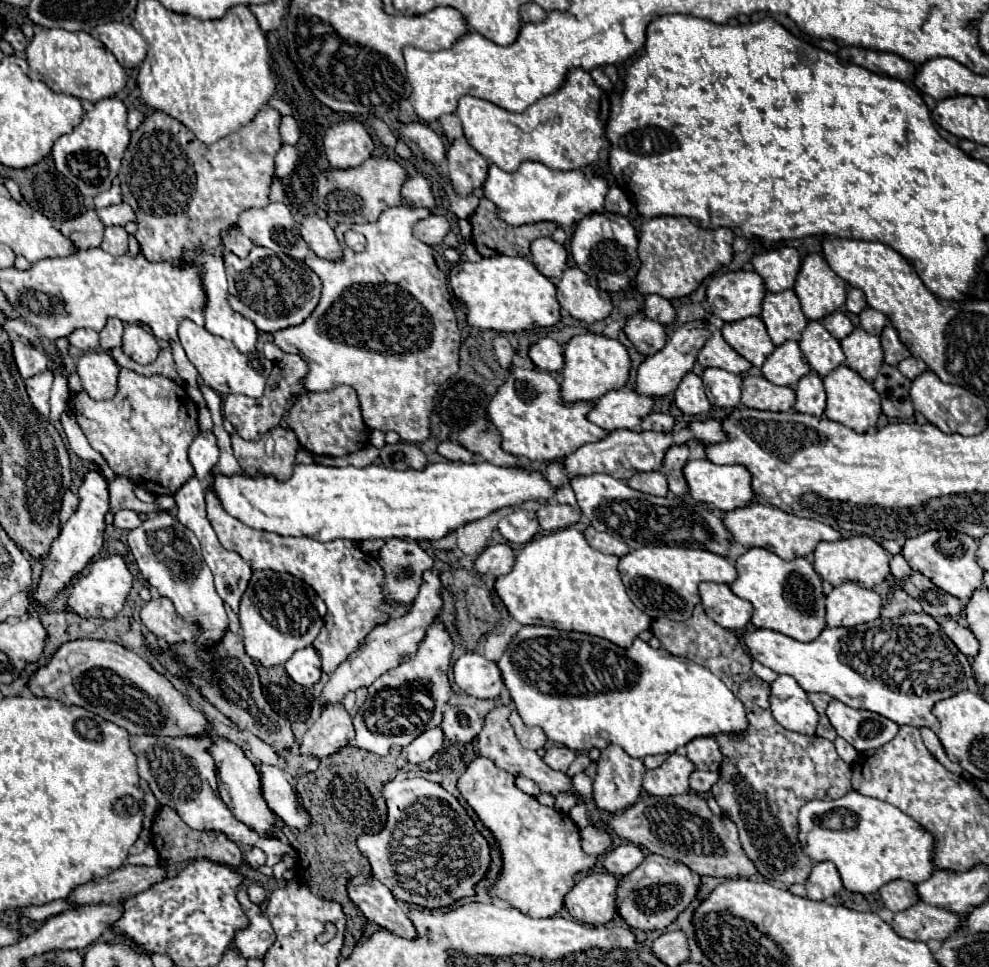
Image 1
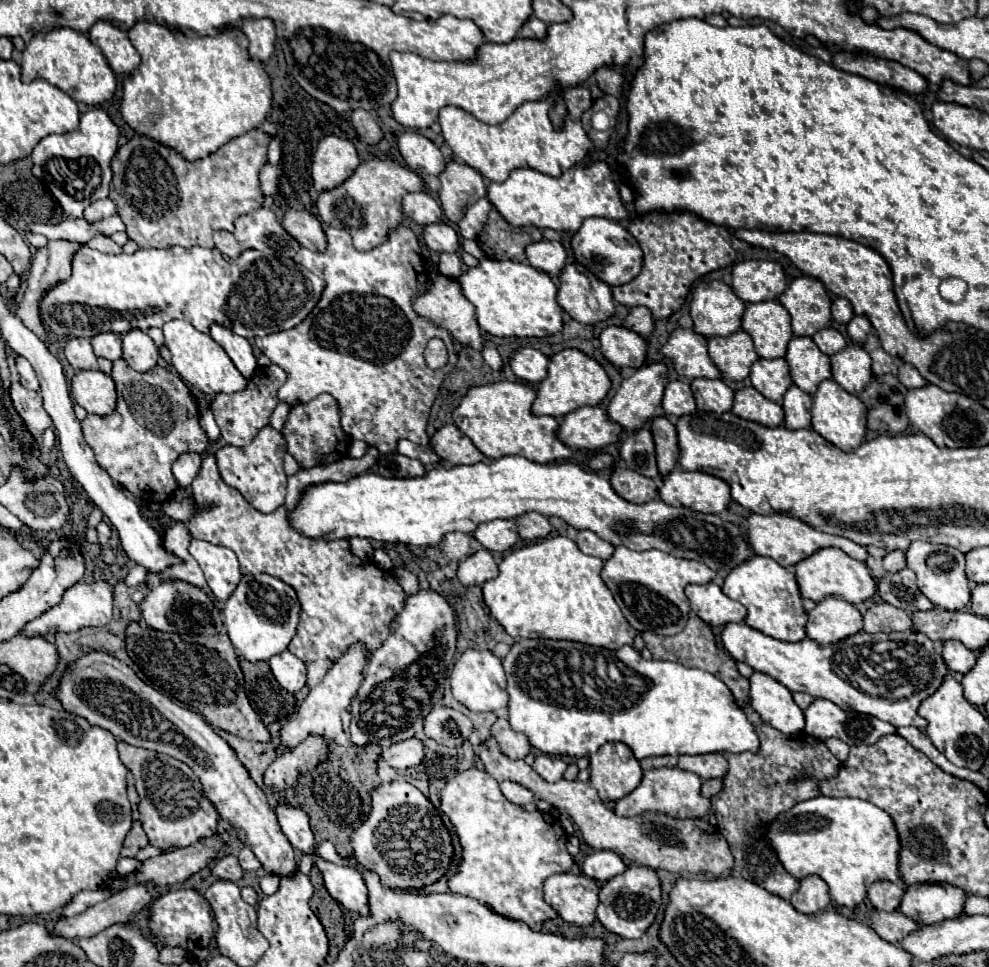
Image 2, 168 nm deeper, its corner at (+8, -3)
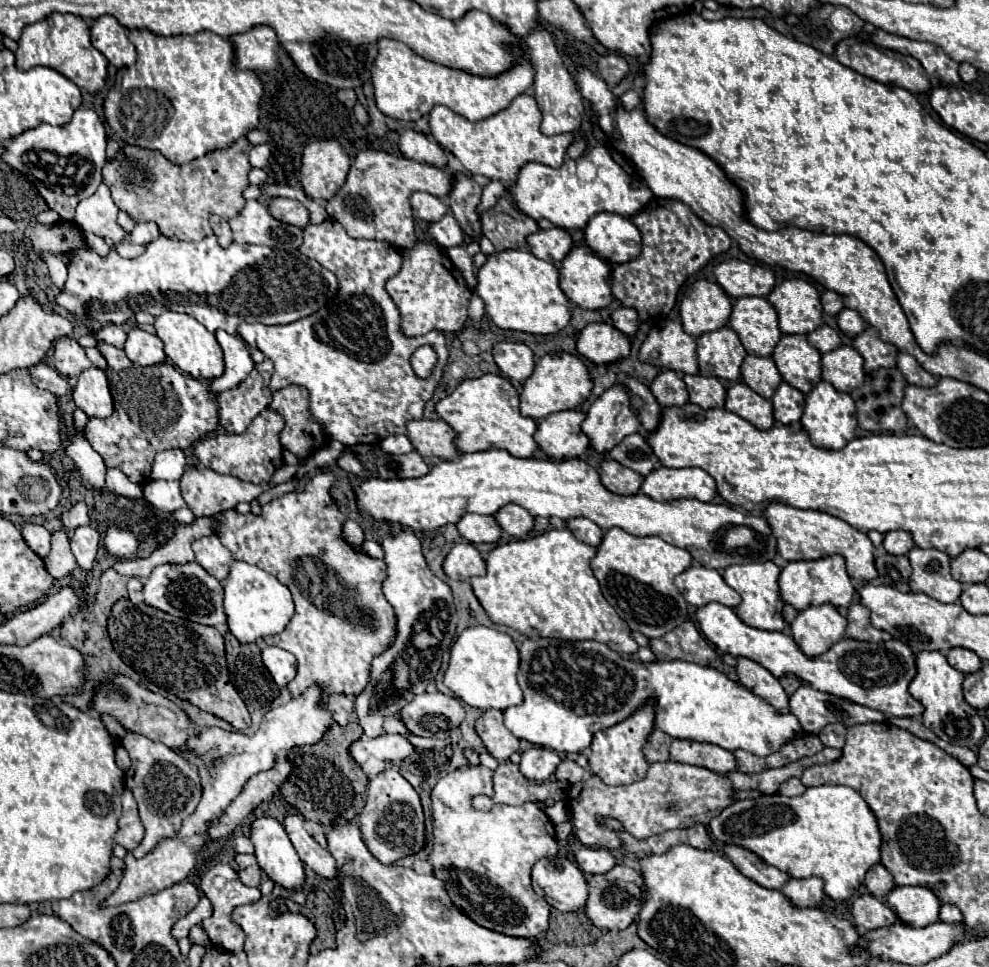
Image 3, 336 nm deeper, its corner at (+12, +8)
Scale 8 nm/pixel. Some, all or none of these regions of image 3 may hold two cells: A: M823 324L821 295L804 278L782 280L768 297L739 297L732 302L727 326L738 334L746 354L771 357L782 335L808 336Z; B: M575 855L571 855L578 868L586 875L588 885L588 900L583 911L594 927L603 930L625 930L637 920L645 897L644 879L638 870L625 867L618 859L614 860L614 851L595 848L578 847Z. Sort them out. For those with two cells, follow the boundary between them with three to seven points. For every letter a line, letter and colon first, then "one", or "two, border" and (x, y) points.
A: two, border (764, 298), (777, 314), (777, 328), (783, 334)
B: two, border (618, 861), (606, 872), (586, 875)

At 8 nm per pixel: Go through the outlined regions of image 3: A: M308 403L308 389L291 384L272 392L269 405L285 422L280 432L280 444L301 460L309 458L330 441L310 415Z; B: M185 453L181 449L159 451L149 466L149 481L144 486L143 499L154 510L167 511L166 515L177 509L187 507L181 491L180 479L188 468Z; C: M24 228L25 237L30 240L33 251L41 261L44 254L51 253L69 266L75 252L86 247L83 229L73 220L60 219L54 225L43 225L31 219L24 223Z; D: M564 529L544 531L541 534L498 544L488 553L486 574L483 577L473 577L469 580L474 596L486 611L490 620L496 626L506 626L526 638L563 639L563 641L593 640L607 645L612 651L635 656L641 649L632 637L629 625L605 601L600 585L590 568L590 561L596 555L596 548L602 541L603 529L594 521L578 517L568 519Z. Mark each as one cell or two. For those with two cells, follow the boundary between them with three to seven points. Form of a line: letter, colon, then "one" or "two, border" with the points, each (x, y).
A: one
B: two, border (149, 480), (164, 479), (179, 480)
C: one
D: two, border (565, 528), (577, 538), (595, 548)

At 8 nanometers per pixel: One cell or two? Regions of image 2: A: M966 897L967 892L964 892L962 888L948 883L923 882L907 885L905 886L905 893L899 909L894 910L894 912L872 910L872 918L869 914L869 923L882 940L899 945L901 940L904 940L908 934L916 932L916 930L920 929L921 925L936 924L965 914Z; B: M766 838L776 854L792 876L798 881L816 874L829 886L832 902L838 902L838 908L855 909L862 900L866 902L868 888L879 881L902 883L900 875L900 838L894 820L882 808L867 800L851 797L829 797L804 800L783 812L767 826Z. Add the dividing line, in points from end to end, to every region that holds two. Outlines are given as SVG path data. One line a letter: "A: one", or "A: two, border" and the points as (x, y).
A: two, border (898, 909), (909, 917), (920, 925)
B: one

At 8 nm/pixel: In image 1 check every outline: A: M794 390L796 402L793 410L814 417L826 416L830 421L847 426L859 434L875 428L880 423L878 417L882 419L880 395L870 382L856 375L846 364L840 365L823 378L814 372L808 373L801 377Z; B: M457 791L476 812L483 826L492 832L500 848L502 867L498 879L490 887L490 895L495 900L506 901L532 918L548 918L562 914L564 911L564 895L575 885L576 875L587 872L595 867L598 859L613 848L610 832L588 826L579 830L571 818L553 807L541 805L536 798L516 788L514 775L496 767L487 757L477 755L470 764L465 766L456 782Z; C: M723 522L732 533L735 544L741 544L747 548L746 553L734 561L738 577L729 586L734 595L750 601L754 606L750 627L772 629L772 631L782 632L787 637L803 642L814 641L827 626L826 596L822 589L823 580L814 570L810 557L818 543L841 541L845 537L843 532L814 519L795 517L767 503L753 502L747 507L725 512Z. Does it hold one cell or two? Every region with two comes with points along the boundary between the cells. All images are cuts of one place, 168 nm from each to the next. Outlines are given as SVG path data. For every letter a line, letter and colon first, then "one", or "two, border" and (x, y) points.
A: two, border (823, 378), (822, 386), (825, 392), (824, 415)
B: two, border (579, 830), (581, 848), (586, 853), (595, 855), (598, 858)
C: two, border (747, 548), (761, 546), (771, 550), (785, 560), (799, 556), (809, 558)

